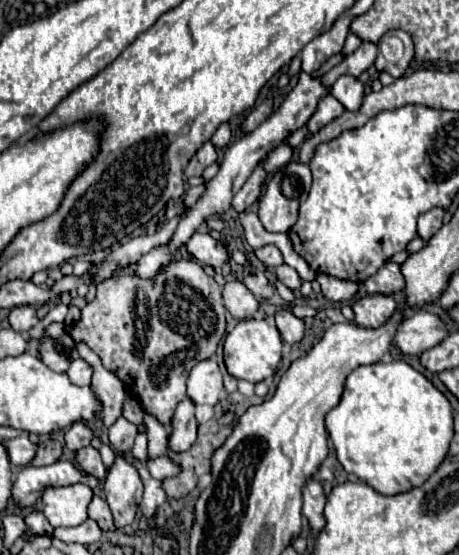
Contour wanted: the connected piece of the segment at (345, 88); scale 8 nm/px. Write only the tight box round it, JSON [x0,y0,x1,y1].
[330,76,364,110]

